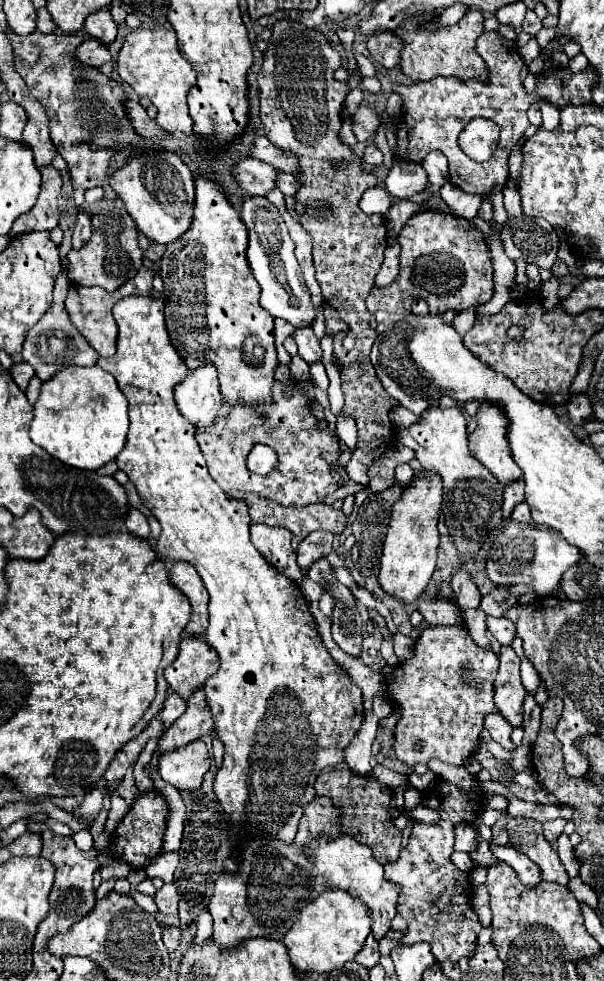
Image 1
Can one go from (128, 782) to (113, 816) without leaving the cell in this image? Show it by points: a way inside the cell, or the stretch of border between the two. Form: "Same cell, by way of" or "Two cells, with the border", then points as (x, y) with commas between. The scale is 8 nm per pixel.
Two cells, with the border (112, 791), (115, 794), (122, 796), (122, 799), (124, 799), (124, 801), (130, 807)

